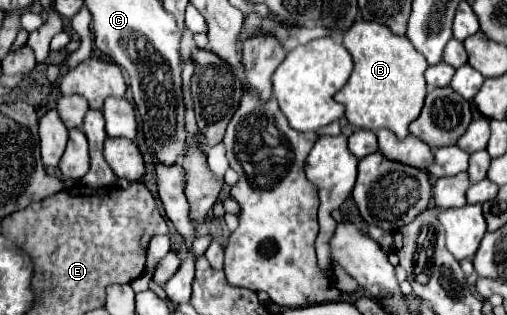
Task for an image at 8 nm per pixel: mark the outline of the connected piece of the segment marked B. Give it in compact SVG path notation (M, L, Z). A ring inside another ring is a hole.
M369 21L355 23L355 27L343 35L343 45L355 63L349 83L335 95L335 101L345 105L347 121L359 129L389 129L399 139L405 139L409 133L407 127L419 117L427 95L423 77L427 61L415 51L407 37L397 37L387 27Z

